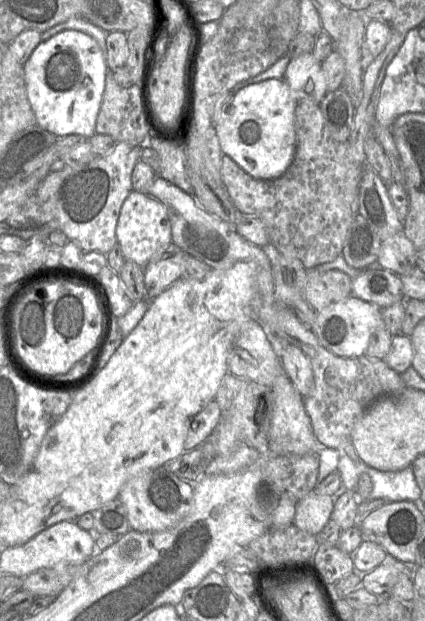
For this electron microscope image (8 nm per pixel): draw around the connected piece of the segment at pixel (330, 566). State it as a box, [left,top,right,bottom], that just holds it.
[311,545,354,584]

